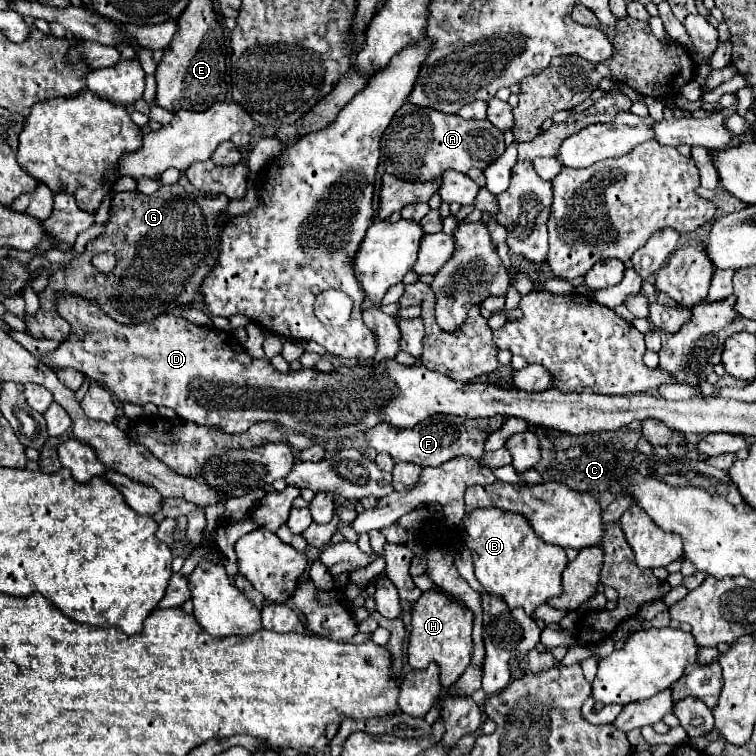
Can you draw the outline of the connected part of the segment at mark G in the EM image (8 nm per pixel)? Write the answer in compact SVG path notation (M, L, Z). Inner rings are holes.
M186 177L174 185L160 187L154 195L128 191L116 193L106 231L86 245L86 251L72 261L70 269L52 275L50 285L40 295L40 309L34 315L24 313L26 333L34 339L64 341L70 327L60 315L56 315L52 297L58 291L88 289L84 279L94 279L94 297L106 297L106 313L126 325L152 321L162 313L194 303L206 277L218 263L222 237L218 217L226 211L228 203L230 199L224 195L196 193ZM96 253L114 253L116 267L106 275L94 273L90 261Z

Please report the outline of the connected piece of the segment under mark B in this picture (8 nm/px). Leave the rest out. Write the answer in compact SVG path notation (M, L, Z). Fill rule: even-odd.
M494 507L474 509L462 519L460 533L466 547L472 551L476 579L488 593L502 595L510 609L522 607L528 615L532 615L532 611L546 603L546 599L562 593L560 577L568 565L566 551L536 537L524 515Z

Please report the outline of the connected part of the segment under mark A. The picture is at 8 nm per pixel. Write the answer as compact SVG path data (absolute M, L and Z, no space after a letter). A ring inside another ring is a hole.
M404 103L400 111L394 115L392 123L384 131L382 151L386 155L386 173L402 179L402 181L434 181L440 177L444 169L454 169L468 173L470 169L484 169L492 161L496 161L506 149L504 135L496 129L488 119L482 121L466 121L460 115L448 115L430 107L416 107L412 103Z

